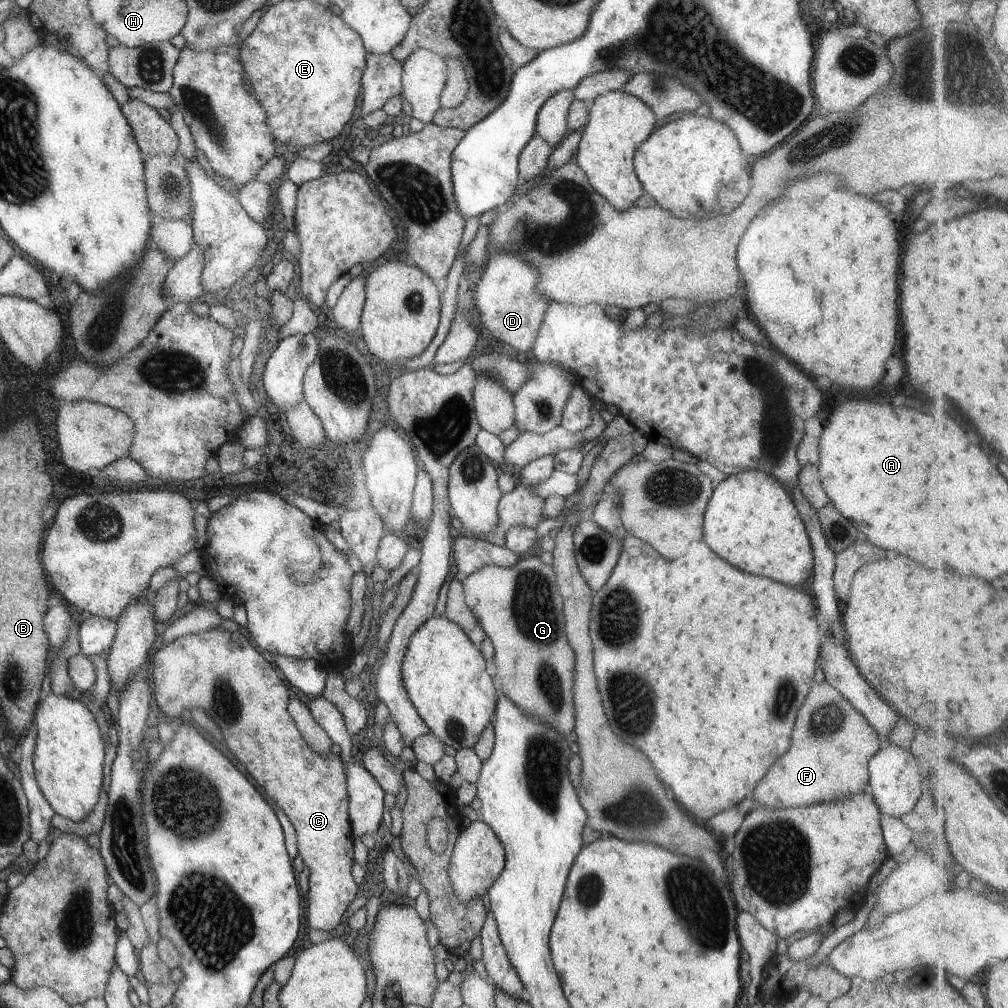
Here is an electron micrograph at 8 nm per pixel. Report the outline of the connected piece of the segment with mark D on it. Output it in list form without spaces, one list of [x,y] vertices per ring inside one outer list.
[[[495,248],[490,250],[485,263],[485,270],[472,292],[479,320],[495,340],[519,352],[526,352],[533,346],[543,314],[549,306],[549,302],[535,288],[539,274],[519,256]]]

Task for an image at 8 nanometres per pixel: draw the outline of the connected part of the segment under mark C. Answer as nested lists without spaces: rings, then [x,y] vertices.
[[[213,627],[199,634],[179,636],[159,648],[152,664],[153,694],[161,712],[170,719],[177,719],[181,718],[184,709],[189,712],[195,706],[203,708],[219,726],[229,752],[233,752],[243,770],[259,784],[271,802],[281,808],[283,816],[287,816],[295,830],[299,858],[309,868],[305,920],[310,929],[329,932],[335,928],[358,892],[351,876],[354,837],[348,818],[347,784],[340,756],[317,754],[307,746],[287,712],[287,686],[283,685],[282,677],[270,659],[263,658],[262,652],[251,646],[244,631],[228,632]]]

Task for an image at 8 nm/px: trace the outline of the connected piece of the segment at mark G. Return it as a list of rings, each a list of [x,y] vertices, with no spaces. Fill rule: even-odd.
[[[520,556],[513,566],[483,566],[461,577],[461,586],[465,606],[493,644],[496,687],[525,714],[568,736],[575,724],[571,692],[575,654],[565,636],[563,600],[555,586],[553,568],[537,556]]]

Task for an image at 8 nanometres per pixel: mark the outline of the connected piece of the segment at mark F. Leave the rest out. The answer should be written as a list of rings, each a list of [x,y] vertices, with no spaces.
[[[825,681],[814,682],[797,712],[789,750],[769,766],[753,789],[752,800],[783,810],[861,794],[868,791],[869,758],[880,746],[877,732],[836,688]]]

